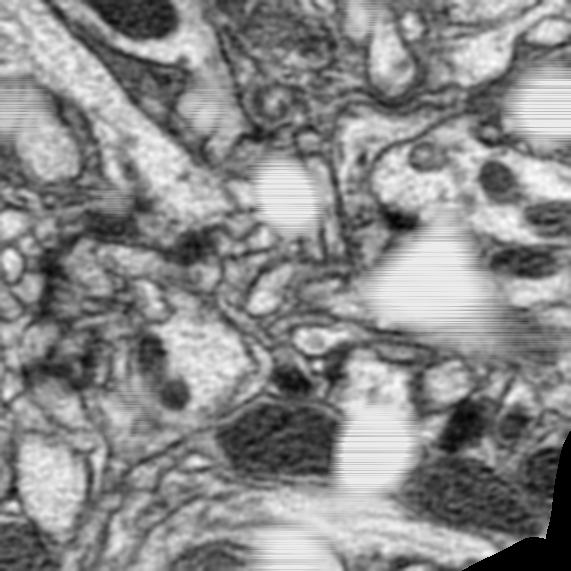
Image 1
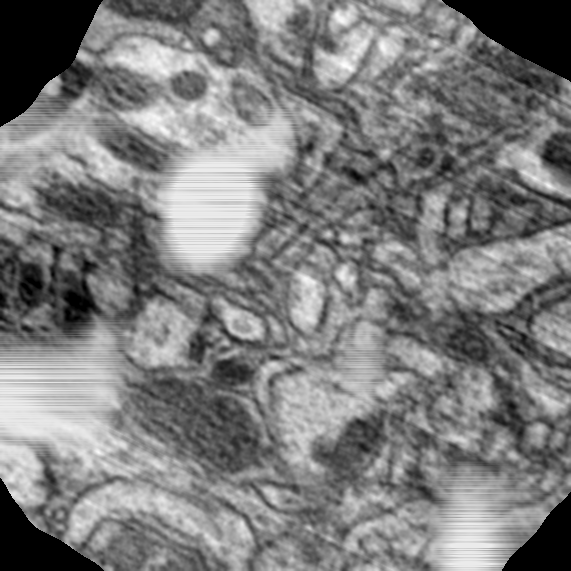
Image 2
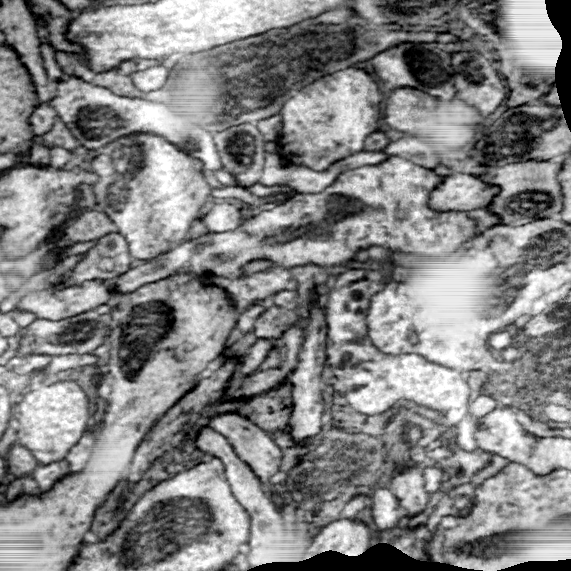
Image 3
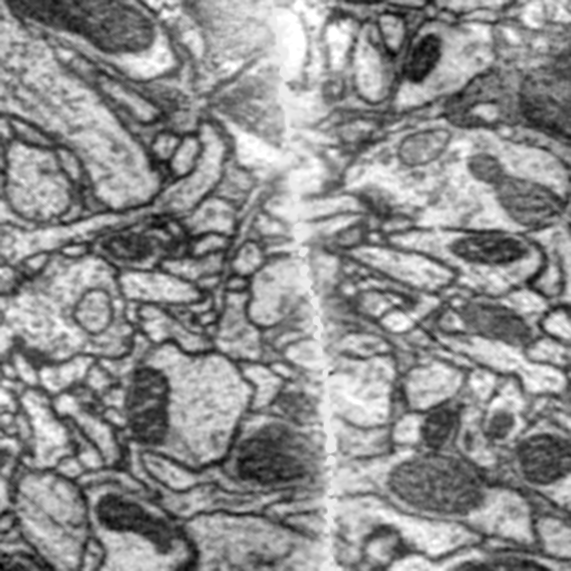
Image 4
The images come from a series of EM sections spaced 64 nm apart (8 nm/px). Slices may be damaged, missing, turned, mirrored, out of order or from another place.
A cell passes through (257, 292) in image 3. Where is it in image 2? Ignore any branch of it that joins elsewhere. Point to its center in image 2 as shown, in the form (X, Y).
(346, 274)

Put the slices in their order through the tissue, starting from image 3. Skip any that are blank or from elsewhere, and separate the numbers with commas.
3, 1, 2, 4

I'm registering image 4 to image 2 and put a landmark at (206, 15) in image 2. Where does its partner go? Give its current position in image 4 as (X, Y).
(508, 97)

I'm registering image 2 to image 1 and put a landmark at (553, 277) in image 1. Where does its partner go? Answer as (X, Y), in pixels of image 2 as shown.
(84, 133)

